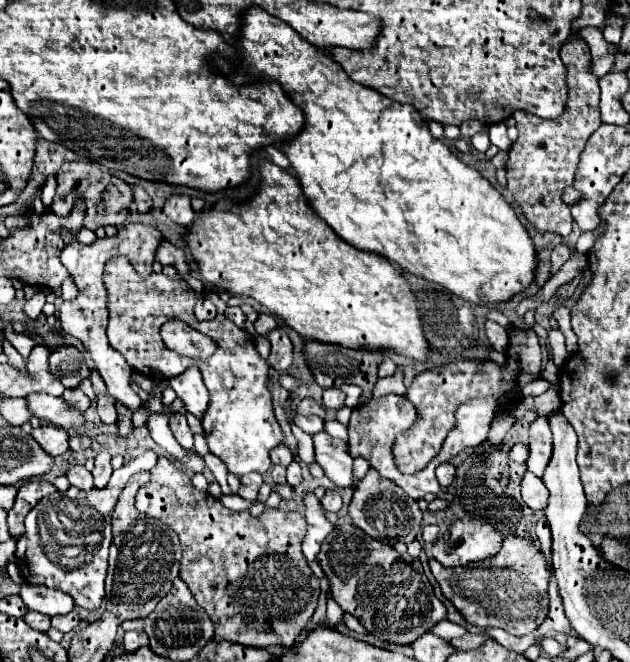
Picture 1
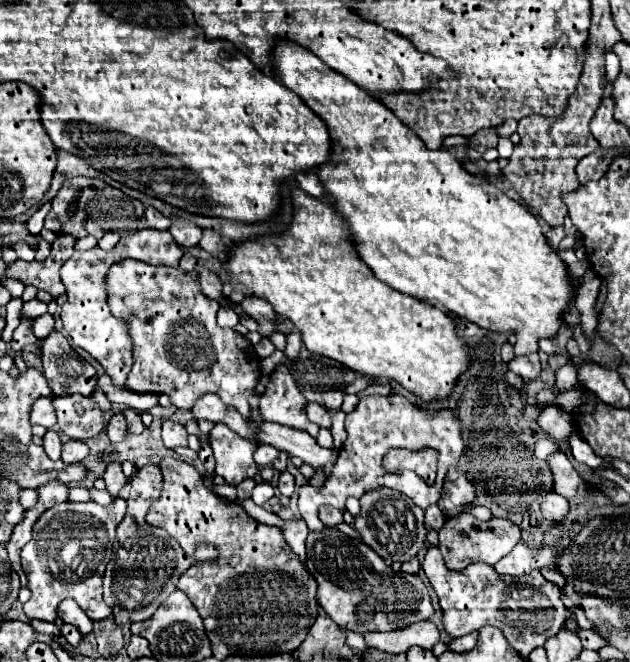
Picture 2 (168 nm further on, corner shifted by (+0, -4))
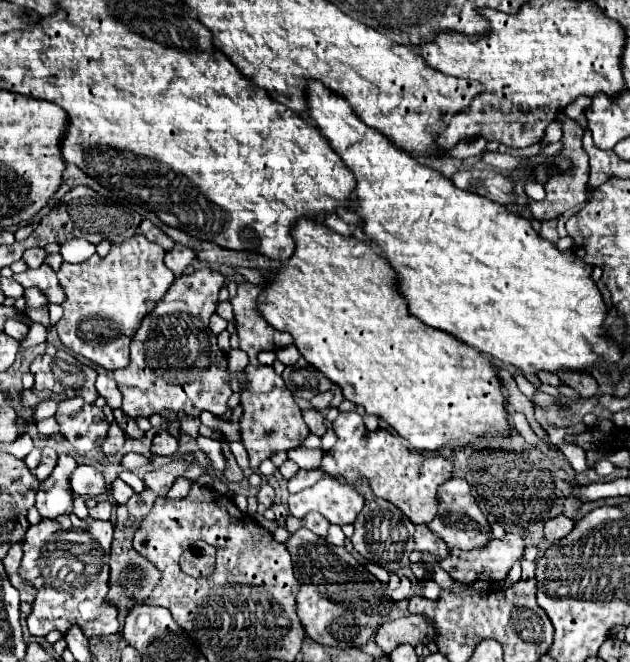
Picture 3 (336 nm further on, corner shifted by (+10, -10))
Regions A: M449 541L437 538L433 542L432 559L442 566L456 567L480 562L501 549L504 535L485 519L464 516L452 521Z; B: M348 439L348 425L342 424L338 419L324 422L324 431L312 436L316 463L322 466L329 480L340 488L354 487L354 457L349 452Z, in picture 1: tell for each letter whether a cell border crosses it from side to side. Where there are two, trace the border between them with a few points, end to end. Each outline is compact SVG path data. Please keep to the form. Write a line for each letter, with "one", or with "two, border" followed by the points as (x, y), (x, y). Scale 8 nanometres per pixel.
A: one
B: two, border (323, 431), (335, 437), (346, 442)

